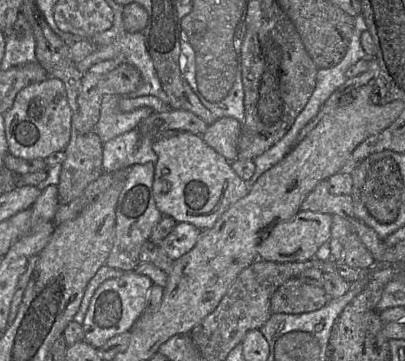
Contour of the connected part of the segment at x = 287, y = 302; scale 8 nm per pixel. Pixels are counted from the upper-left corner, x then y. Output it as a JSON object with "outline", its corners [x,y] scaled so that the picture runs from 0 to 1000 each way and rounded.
{"outline":[[[721,770],[679,806],[667,853],[672,870],[743,870],[788,859],[812,837],[798,798]]]}

